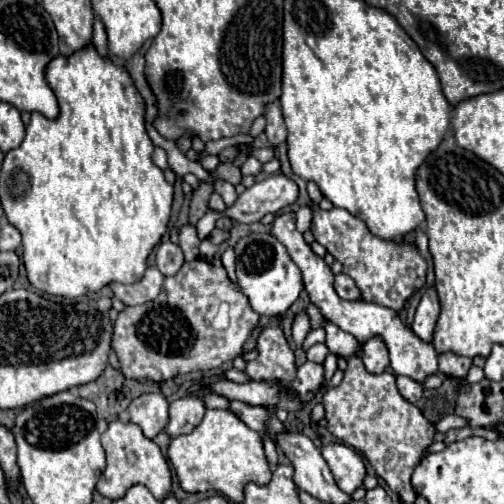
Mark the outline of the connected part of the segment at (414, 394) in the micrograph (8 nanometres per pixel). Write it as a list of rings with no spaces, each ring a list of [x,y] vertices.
[[[396,376],[396,384],[398,384],[400,394],[402,394],[408,402],[416,404],[416,402],[420,400],[420,396],[422,396],[422,384],[420,384],[420,382],[416,382],[416,380],[408,378],[408,376]]]

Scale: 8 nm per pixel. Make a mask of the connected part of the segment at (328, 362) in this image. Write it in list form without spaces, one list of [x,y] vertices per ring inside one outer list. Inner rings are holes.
[[[330,353],[324,363],[324,386],[326,386],[330,379],[332,378],[334,372],[338,369],[338,365],[337,365],[337,355]]]

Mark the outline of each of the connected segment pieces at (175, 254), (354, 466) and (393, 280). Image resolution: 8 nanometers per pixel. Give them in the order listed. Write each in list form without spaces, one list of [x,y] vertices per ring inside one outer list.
[[[164,240],[156,246],[156,268],[164,274],[164,276],[172,276],[180,270],[180,266],[184,264],[184,254],[180,250],[178,244]]]
[[[334,442],[322,448],[322,456],[328,462],[340,490],[344,490],[346,494],[352,494],[356,488],[362,488],[366,466],[354,448]]]
[[[344,208],[314,212],[310,230],[314,232],[316,240],[326,246],[326,250],[338,262],[342,262],[344,274],[348,274],[356,282],[362,292],[362,300],[366,302],[374,302],[400,312],[406,300],[426,282],[428,262],[424,260],[416,244],[382,240],[374,236],[360,218],[352,216]]]

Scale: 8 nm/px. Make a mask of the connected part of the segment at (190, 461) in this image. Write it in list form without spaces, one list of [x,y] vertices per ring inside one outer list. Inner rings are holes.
[[[206,410],[204,420],[190,432],[190,434],[182,434],[170,440],[168,444],[168,458],[176,470],[178,482],[186,492],[220,492],[226,498],[234,500],[234,502],[242,502],[244,500],[244,486],[248,482],[256,482],[256,484],[268,484],[272,470],[268,466],[268,460],[264,456],[264,448],[262,448],[262,436],[254,430],[250,430],[236,414],[232,414],[230,410]]]

